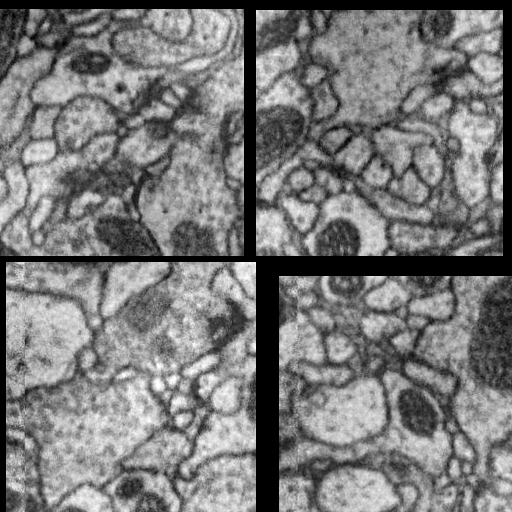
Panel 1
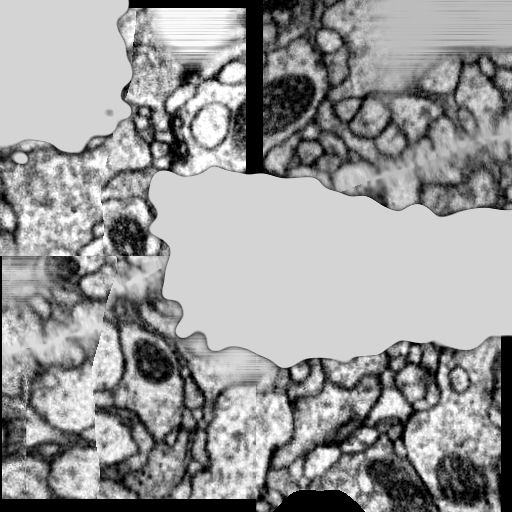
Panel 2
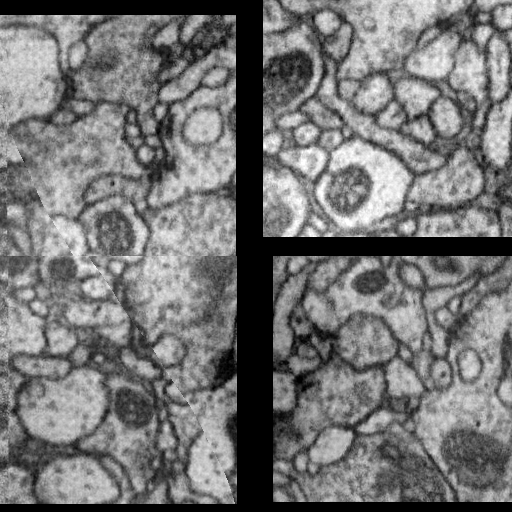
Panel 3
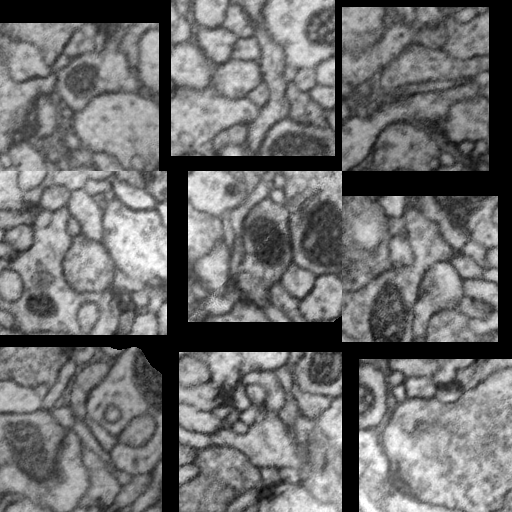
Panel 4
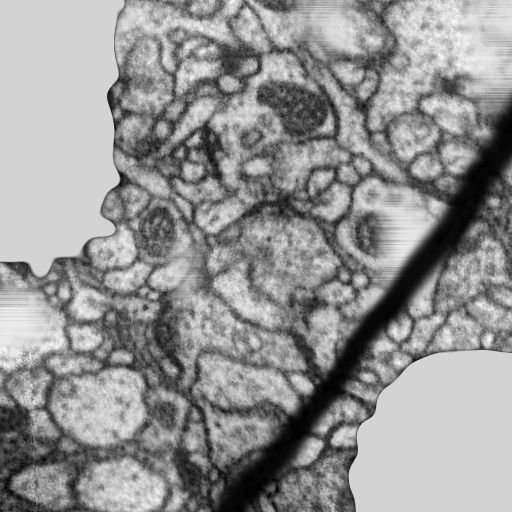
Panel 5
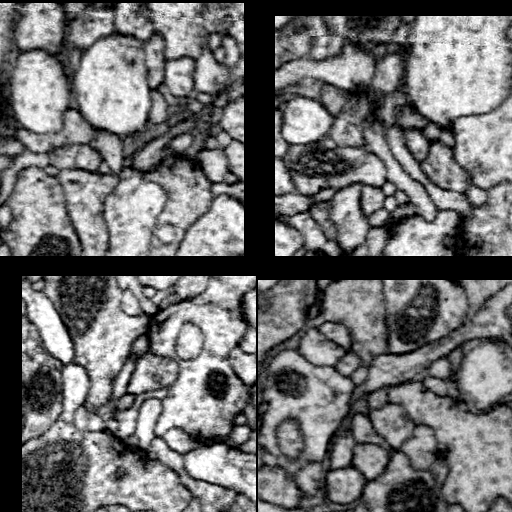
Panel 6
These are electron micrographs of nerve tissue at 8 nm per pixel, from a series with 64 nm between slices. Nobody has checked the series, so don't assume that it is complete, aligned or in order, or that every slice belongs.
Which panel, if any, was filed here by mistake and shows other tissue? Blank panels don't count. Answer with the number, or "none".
none

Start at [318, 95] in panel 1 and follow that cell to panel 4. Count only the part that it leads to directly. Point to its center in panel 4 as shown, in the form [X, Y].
[236, 135]

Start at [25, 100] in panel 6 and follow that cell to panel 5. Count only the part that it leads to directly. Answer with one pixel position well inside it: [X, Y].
[125, 487]

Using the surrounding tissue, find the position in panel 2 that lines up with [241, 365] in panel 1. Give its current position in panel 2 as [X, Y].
[218, 96]

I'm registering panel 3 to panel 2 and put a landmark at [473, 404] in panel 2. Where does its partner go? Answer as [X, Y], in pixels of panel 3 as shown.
[483, 385]

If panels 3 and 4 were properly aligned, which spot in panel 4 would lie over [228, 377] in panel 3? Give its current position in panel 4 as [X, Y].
[8, 496]

